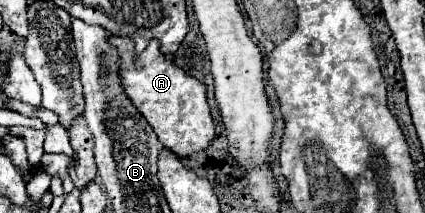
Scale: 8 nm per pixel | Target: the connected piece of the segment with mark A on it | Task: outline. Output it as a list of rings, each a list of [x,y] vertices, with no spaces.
[[[111,36],[109,42],[117,46],[121,54],[121,84],[137,110],[151,124],[159,142],[179,158],[187,158],[195,152],[207,150],[211,140],[215,138],[215,124],[209,112],[205,84],[183,72],[175,62],[167,60],[155,40],[143,52],[137,52],[133,40],[129,38]]]

